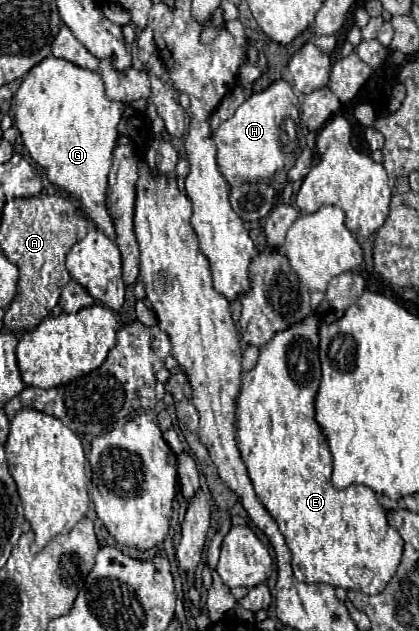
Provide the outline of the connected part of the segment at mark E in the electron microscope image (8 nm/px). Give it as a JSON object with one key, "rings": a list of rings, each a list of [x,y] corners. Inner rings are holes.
{"rings":[[[309,314],[307,318],[303,318],[301,322],[289,326],[287,330],[277,332],[267,344],[261,346],[259,350],[259,360],[255,364],[253,370],[249,370],[243,380],[241,380],[241,390],[239,396],[235,400],[235,434],[237,434],[237,448],[241,452],[241,458],[247,466],[249,478],[253,482],[253,488],[257,492],[257,498],[261,500],[261,504],[267,508],[267,512],[275,518],[275,522],[279,524],[281,534],[285,536],[285,542],[293,554],[291,566],[293,566],[293,574],[297,580],[305,582],[305,584],[331,584],[333,588],[341,586],[345,590],[353,588],[353,590],[361,590],[365,594],[379,594],[387,582],[393,578],[393,574],[397,572],[397,566],[401,562],[401,554],[403,554],[403,540],[399,538],[399,534],[395,530],[391,530],[391,526],[387,524],[387,516],[385,510],[379,506],[375,492],[367,486],[349,486],[345,490],[337,490],[331,484],[331,466],[333,466],[333,458],[327,446],[327,438],[323,434],[323,428],[317,424],[315,420],[315,396],[321,384],[321,362],[319,362],[319,318],[315,314]]]}

